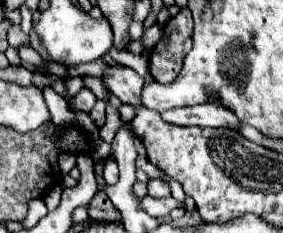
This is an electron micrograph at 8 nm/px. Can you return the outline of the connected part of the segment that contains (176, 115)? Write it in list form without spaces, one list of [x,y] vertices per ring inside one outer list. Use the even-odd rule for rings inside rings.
[[[200,104],[200,106],[186,106],[168,110],[162,114],[162,120],[176,126],[210,126],[210,128],[232,128],[238,130],[238,118],[216,104]]]

